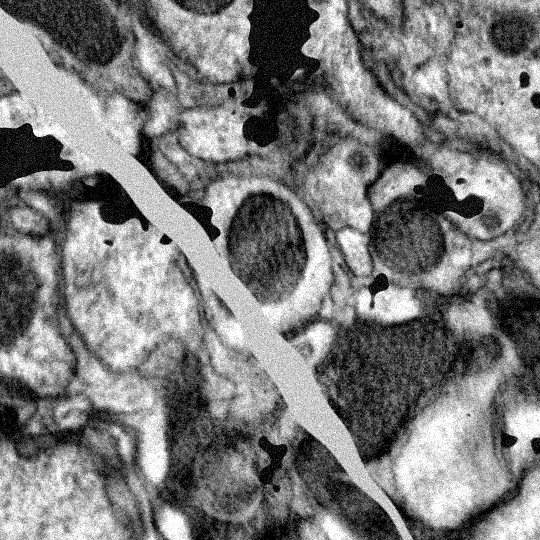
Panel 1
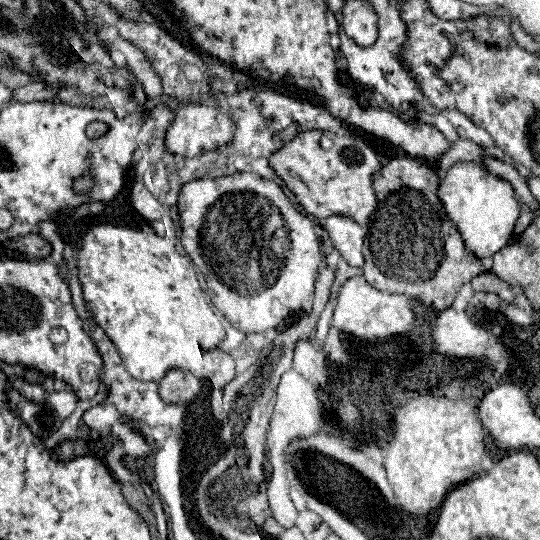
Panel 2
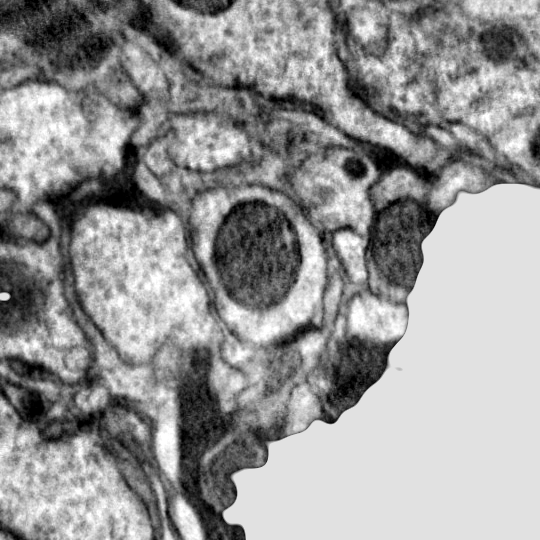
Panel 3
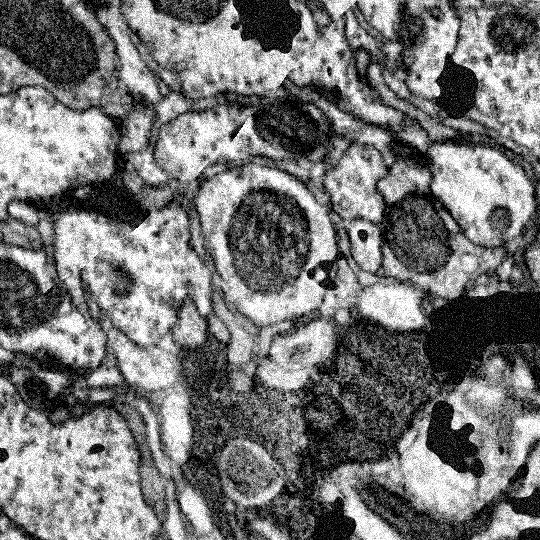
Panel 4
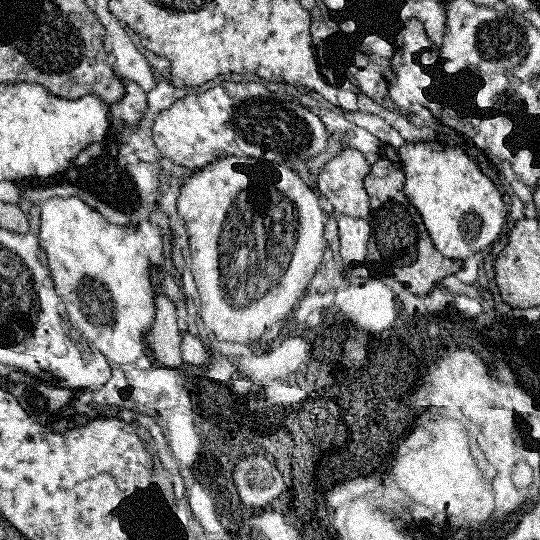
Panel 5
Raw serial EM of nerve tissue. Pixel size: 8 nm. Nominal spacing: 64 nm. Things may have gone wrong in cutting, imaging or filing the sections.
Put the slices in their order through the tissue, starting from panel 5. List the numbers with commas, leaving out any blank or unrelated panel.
5, 4, 1, 3, 2

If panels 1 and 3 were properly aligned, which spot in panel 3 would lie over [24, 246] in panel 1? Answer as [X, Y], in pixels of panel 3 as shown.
[29, 249]

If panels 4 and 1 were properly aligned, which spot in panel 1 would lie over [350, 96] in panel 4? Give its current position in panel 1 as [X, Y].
[350, 83]

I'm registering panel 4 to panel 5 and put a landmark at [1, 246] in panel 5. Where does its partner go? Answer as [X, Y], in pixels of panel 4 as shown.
[11, 259]

